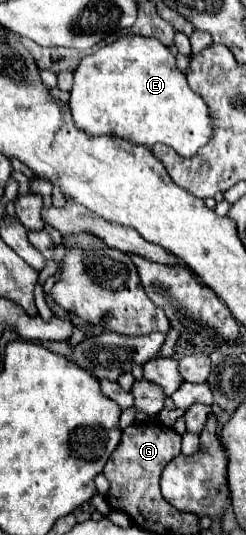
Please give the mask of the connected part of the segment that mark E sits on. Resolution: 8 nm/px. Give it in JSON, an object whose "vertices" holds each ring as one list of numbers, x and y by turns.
{"vertices":[[122,36,116,42,96,50,82,58,74,72,74,86,70,90,70,108,74,122,90,136,114,134,128,142,136,142,152,148,154,144,166,144,180,156,190,158,212,138,212,118,206,102,190,90,186,76,178,70,172,52,156,38,146,36]]}

